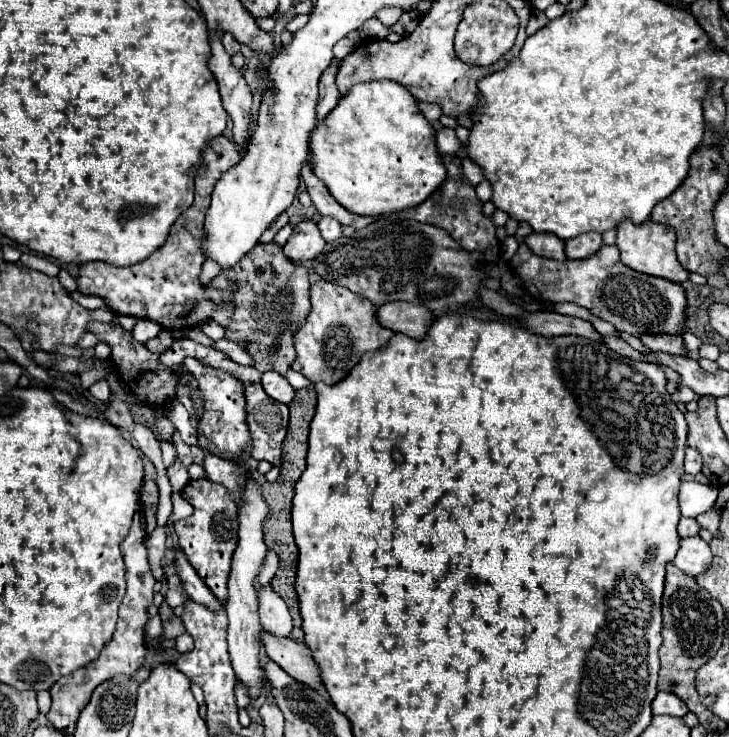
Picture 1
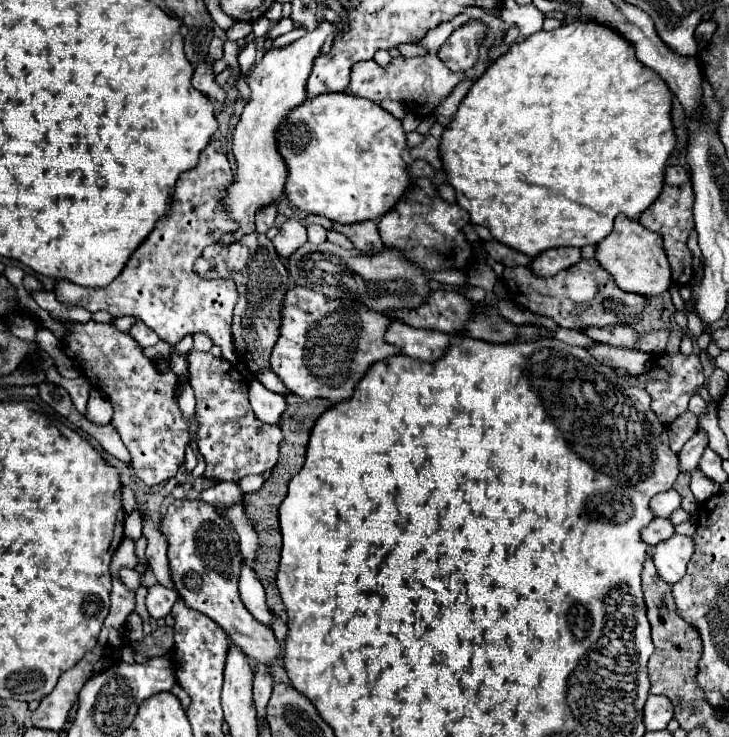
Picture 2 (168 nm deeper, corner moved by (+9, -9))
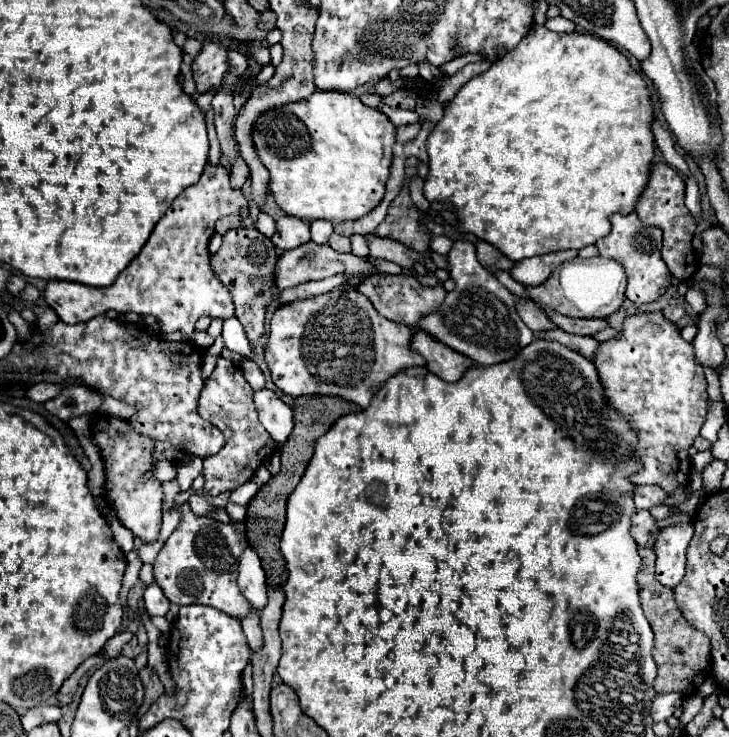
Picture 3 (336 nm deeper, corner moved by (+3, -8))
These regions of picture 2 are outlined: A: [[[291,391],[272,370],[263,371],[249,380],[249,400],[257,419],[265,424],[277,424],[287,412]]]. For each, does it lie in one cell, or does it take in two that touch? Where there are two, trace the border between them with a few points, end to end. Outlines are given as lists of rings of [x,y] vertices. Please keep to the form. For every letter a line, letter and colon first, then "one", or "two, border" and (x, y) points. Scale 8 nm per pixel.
A: two, border (256, 376), (266, 387), (287, 397)

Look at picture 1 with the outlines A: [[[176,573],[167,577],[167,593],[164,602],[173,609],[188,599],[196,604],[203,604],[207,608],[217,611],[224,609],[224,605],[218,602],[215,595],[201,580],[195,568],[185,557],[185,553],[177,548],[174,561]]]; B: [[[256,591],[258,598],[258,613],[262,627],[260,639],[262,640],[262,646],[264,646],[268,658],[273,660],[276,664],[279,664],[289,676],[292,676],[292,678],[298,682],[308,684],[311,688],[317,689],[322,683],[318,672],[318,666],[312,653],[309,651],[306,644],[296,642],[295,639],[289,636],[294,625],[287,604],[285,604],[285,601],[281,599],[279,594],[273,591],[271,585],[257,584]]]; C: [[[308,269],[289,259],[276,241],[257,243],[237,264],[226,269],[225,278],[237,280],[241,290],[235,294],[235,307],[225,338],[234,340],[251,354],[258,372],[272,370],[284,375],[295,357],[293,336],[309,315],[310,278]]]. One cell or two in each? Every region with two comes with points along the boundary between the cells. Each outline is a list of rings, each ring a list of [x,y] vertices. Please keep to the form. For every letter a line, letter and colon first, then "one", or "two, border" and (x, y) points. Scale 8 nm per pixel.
A: two, border (176, 572), (181, 585), (188, 598)
B: two, border (262, 629), (274, 635), (289, 637)
C: one

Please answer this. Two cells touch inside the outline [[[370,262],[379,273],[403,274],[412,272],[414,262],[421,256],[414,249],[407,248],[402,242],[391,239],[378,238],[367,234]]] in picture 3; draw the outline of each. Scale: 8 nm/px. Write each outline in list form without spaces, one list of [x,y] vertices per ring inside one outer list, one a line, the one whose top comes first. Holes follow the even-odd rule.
[[[367,234],[365,238],[368,241],[370,258],[381,258],[395,262],[408,273],[412,272],[414,262],[421,258],[414,249],[407,248],[402,242],[378,238],[378,236],[373,236],[373,234]]]
[[[370,258],[369,261],[373,264],[373,267],[375,267],[379,273],[391,275],[405,273],[405,269],[403,269],[399,264],[395,264],[395,262],[393,263],[392,261],[384,260],[381,258]]]

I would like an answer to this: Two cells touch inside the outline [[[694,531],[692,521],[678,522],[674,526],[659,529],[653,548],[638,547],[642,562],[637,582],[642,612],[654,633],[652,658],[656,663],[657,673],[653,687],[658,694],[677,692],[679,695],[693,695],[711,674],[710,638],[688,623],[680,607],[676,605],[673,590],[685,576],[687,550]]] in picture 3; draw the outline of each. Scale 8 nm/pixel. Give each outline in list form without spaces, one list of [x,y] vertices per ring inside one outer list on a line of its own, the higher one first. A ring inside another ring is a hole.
[[[678,522],[659,529],[654,542],[655,578],[667,588],[674,589],[685,576],[688,545],[694,537],[693,522]]]
[[[638,547],[641,568],[637,582],[642,612],[654,633],[652,658],[656,663],[656,678],[653,682],[654,691],[658,694],[677,692],[679,695],[697,693],[705,679],[711,674],[712,656],[710,638],[688,623],[680,607],[676,605],[674,590],[662,586],[655,578],[656,556],[653,548]]]

